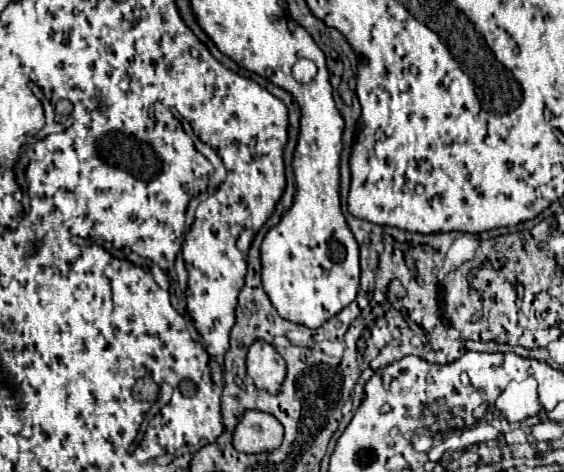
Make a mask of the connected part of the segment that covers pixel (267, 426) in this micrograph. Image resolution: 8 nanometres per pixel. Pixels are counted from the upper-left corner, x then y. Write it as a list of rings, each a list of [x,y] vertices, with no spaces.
[[[247,411],[239,421],[233,445],[241,453],[271,453],[283,441],[283,425],[269,413]]]

